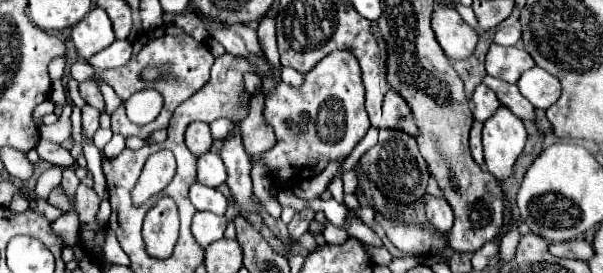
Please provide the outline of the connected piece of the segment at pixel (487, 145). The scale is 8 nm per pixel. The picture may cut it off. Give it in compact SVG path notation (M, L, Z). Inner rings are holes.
M503 105L483 123L485 165L499 181L505 181L513 173L513 165L521 155L525 141L527 131L523 121Z

